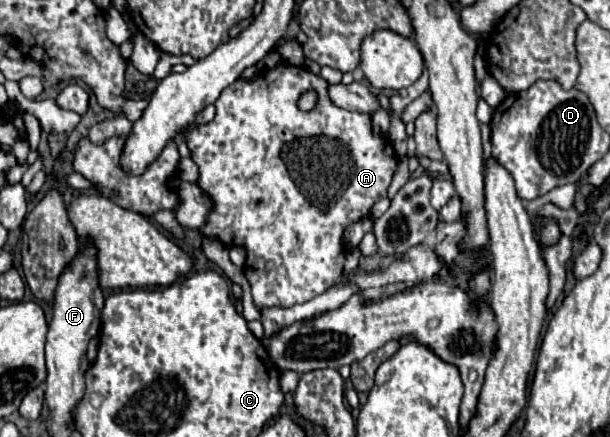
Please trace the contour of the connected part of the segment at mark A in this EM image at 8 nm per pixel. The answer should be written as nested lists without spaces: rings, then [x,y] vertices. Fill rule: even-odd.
[[[280,62],[268,76],[266,74],[258,74],[252,80],[236,80],[234,86],[228,86],[222,90],[220,98],[216,100],[216,116],[212,122],[202,124],[194,130],[188,132],[186,136],[186,144],[192,150],[192,160],[198,164],[200,168],[200,178],[198,178],[198,186],[212,198],[214,208],[210,210],[208,216],[208,224],[200,230],[202,236],[214,236],[218,238],[222,244],[226,246],[244,246],[248,252],[246,264],[244,264],[244,274],[250,282],[252,288],[252,296],[254,296],[254,304],[256,308],[264,308],[264,306],[292,306],[292,304],[300,304],[306,300],[312,300],[314,296],[320,296],[322,292],[326,292],[326,288],[334,286],[338,282],[338,278],[344,272],[344,242],[342,242],[342,232],[346,226],[350,226],[352,222],[358,222],[360,218],[370,216],[370,210],[374,206],[374,202],[378,202],[380,198],[386,196],[388,186],[392,182],[392,176],[396,172],[396,152],[392,148],[392,144],[388,144],[388,140],[384,142],[382,138],[372,134],[372,124],[370,124],[370,116],[368,114],[360,114],[360,112],[348,112],[338,108],[330,98],[328,98],[328,82],[322,76],[316,76],[312,72],[308,72],[304,66],[292,66],[288,62]],[[306,90],[316,90],[318,92],[318,104],[314,110],[310,112],[302,112],[296,106],[296,100],[302,92]]]

